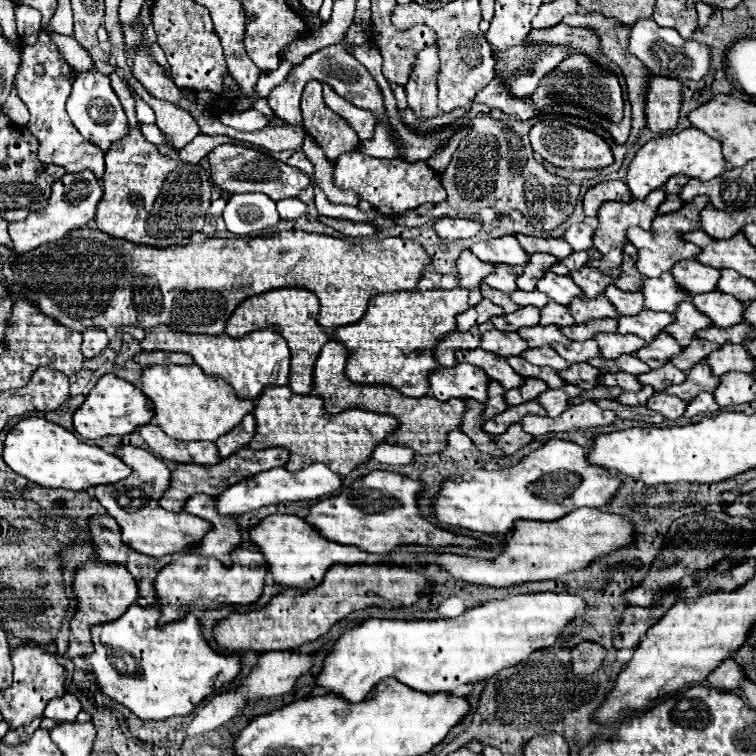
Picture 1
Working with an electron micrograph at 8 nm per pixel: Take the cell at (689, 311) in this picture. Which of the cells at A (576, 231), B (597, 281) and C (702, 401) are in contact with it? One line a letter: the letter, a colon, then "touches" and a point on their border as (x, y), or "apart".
A: apart
B: apart
C: apart

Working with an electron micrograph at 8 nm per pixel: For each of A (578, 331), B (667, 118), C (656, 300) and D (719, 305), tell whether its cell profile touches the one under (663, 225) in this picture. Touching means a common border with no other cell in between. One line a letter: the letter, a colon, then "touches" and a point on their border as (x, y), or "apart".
A: apart
B: apart
C: touches (657, 276)
D: apart

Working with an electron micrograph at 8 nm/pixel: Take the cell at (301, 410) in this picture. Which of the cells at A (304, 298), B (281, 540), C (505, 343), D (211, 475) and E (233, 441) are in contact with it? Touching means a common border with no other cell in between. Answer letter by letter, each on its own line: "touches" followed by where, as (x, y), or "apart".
A: touches (297, 393)
B: apart
C: apart
D: touches (269, 447)
E: touches (254, 429)

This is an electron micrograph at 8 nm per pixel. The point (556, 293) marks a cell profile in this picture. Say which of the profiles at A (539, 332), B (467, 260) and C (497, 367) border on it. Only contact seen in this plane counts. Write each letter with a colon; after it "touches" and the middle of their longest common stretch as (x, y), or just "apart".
A: apart
B: apart
C: apart

